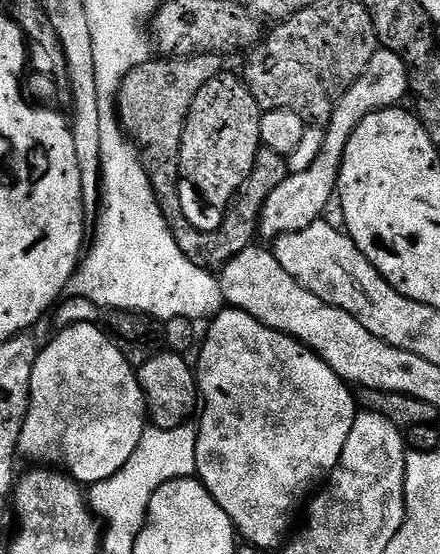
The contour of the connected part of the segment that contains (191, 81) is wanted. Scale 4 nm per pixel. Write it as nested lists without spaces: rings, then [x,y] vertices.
[[[198,54],[197,57],[177,57],[175,59],[149,59],[130,75],[124,77],[120,85],[120,93],[116,97],[118,120],[125,133],[136,143],[140,150],[140,159],[148,173],[150,183],[156,192],[158,203],[164,212],[164,218],[176,237],[178,247],[198,267],[209,271],[219,271],[242,251],[246,251],[258,237],[260,218],[264,212],[264,204],[268,197],[282,183],[282,179],[290,176],[288,159],[278,155],[278,151],[260,148],[258,159],[254,159],[254,171],[248,182],[244,184],[235,198],[236,213],[232,213],[224,221],[221,229],[213,233],[203,233],[195,229],[184,218],[184,209],[180,206],[180,193],[176,190],[176,180],[181,180],[180,148],[182,147],[182,131],[186,131],[186,119],[190,115],[190,107],[194,103],[194,95],[202,91],[210,79],[214,79],[222,71],[221,58],[217,54]]]

